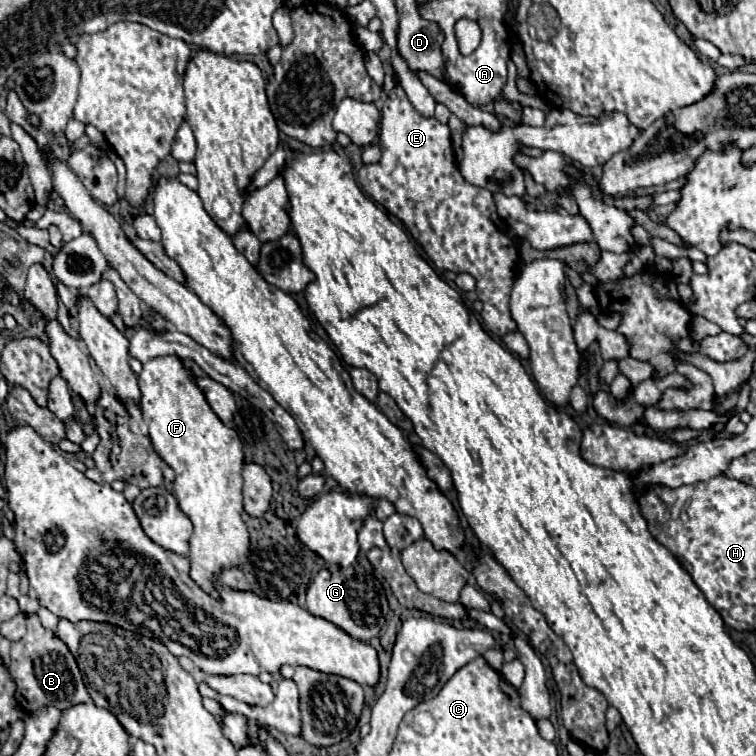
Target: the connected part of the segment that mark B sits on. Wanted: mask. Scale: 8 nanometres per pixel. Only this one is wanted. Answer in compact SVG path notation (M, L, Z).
M35 614L27 616L27 634L13 642L9 672L17 684L17 702L23 712L37 712L45 706L69 710L75 704L91 702L91 696L83 684L81 672L69 648L55 636L55 632L41 626Z

